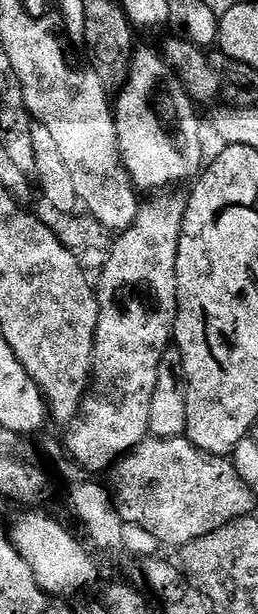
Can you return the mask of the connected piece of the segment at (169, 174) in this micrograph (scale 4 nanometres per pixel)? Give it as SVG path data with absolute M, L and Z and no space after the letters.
M139 49L119 94L114 104L116 134L133 185L144 191L193 181L205 161L197 107L163 57L157 51Z

